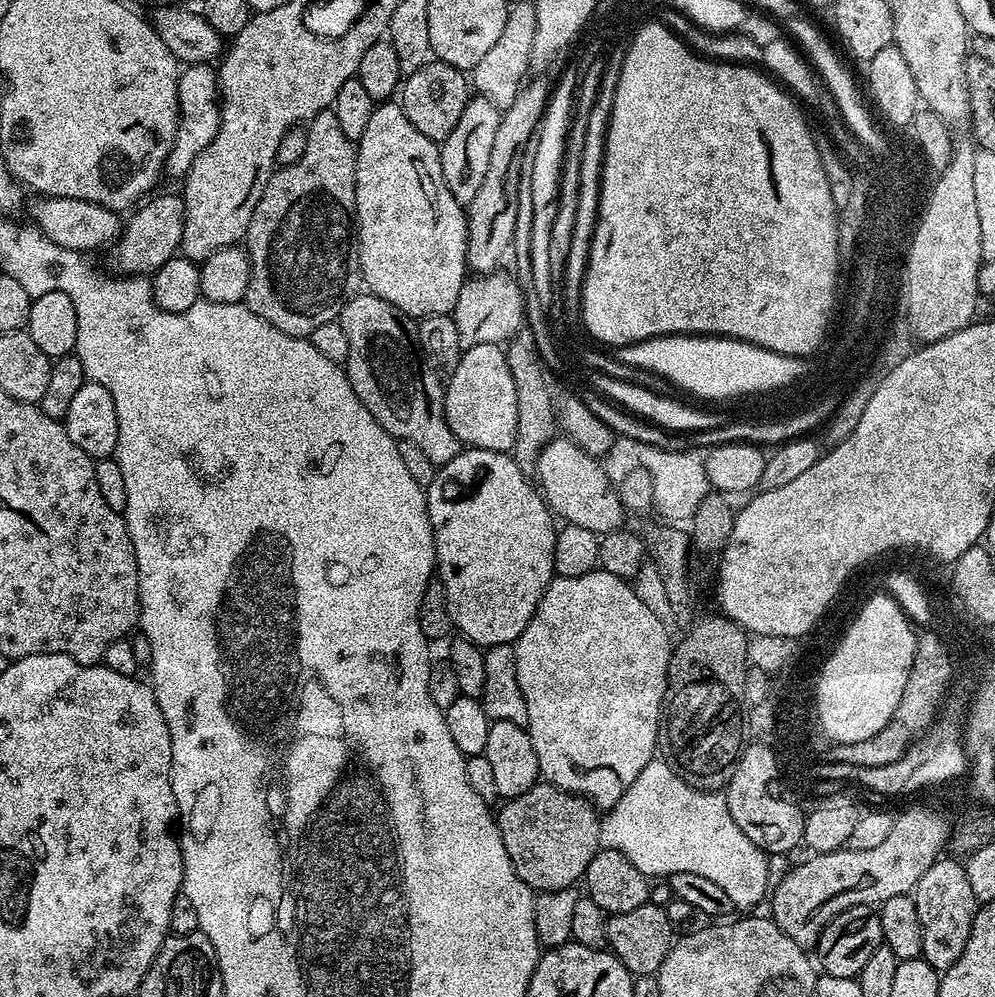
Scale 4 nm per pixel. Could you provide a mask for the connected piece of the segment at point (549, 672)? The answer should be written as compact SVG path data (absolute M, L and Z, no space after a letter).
M593 570L581 576L556 576L548 583L548 589L542 594L526 630L516 639L516 665L518 666L518 686L522 686L522 698L526 698L526 714L528 715L527 729L534 742L534 754L538 754L538 766L541 777L547 783L558 787L564 792L579 793L587 797L597 809L613 808L630 788L630 782L642 774L642 770L649 764L658 752L660 726L664 701L668 694L668 663L672 657L674 647L670 639L670 632L664 628L662 622L654 616L638 598L631 583L622 577L601 570Z

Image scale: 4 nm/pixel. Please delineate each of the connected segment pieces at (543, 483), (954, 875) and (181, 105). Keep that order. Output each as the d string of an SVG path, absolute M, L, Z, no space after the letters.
M553 438L540 451L534 465L535 479L544 503L552 509L557 517L561 516L564 524L582 526L597 534L605 534L619 529L626 517L626 511L619 500L619 494L612 481L604 472L603 463L597 457L586 454L573 440Z
M951 859L935 860L914 889L918 918L922 922L922 958L941 974L954 966L958 958L962 958L962 950L966 950L966 940L970 938L970 928L974 926L978 907L967 867L959 859Z
M211 63L189 64L181 71L177 84L178 110L180 121L176 127L176 137L168 155L167 175L183 178L187 176L194 158L214 142L220 125L220 102L218 99L218 72Z

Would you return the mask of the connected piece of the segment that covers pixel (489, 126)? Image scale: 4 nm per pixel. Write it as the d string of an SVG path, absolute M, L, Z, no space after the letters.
M477 95L469 99L466 110L462 110L462 118L458 118L458 126L454 126L454 130L450 130L450 134L439 145L442 178L446 178L446 186L450 186L450 194L454 194L459 204L467 206L478 191L478 186L482 186L501 115L501 109L495 108L486 97Z

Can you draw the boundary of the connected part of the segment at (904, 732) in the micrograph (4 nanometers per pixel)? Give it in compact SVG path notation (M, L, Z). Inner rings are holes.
M926 628L916 635L914 660L911 663L910 678L902 692L902 699L897 710L896 720L890 720L878 734L866 742L860 743L831 743L826 754L825 761L834 764L846 764L856 766L884 766L894 762L904 753L917 738L922 736L934 722L940 703L945 696L949 682L951 681L953 665L946 659L943 639ZM918 704L924 704L922 708Z

